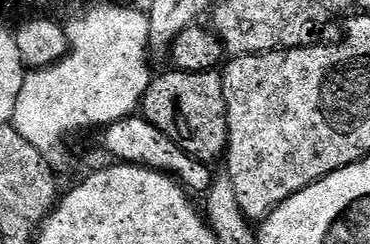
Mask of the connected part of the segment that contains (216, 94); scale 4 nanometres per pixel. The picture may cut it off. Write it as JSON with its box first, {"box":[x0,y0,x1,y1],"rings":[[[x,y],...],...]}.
{"box":[140,69,228,164],"rings":[[[171,69],[170,74],[162,74],[151,81],[150,87],[144,92],[140,107],[141,117],[152,123],[160,132],[164,132],[175,141],[184,153],[207,164],[221,159],[226,153],[228,144],[228,120],[226,119],[226,105],[224,104],[224,88],[221,73],[209,70],[189,74],[183,70]]]}

